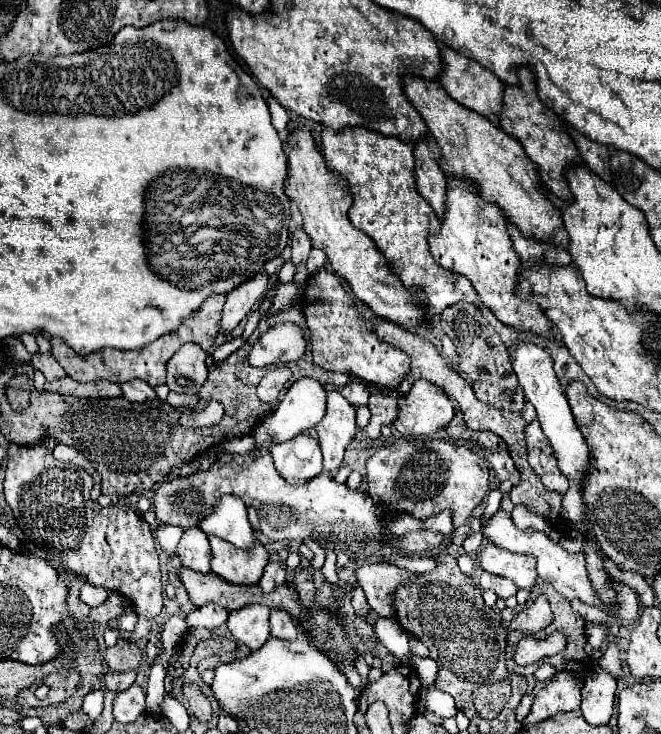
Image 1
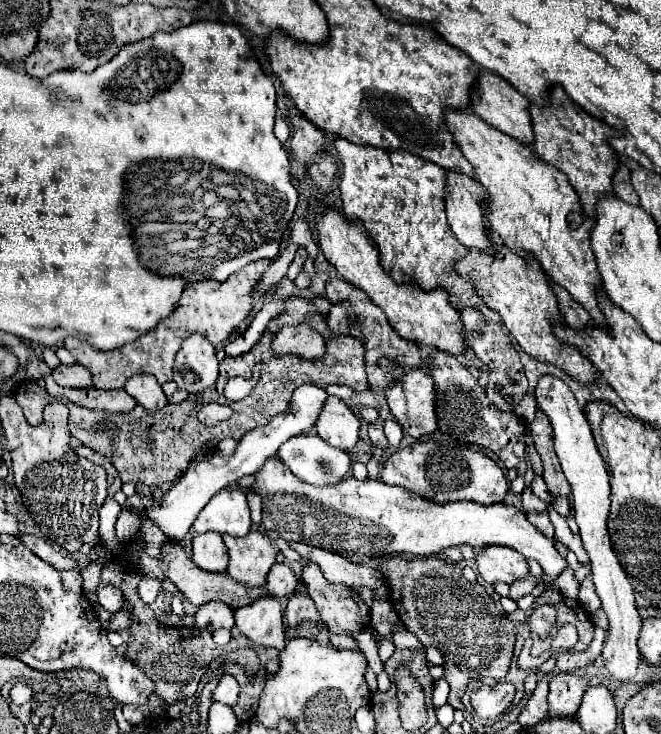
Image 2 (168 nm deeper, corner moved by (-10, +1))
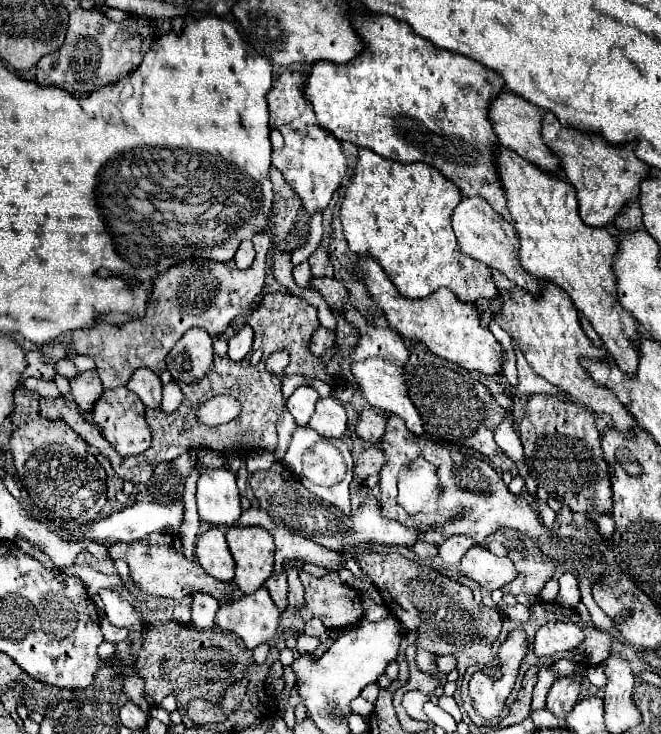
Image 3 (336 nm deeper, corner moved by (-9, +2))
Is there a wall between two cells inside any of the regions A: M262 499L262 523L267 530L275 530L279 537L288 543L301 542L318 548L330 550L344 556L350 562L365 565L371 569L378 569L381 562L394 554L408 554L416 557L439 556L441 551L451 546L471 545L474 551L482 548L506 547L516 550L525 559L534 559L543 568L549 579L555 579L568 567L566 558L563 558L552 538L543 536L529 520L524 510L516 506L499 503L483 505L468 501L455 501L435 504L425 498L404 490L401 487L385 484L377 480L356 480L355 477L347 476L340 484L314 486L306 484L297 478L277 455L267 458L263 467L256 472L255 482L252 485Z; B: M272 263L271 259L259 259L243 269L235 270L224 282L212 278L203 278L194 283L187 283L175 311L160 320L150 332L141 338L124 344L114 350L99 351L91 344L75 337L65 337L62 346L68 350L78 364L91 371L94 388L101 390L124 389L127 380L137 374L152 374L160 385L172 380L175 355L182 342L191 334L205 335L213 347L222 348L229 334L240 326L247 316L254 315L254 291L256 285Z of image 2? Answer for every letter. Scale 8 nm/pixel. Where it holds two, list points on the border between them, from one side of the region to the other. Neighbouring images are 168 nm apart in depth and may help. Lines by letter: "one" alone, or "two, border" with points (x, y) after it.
A: one
B: one

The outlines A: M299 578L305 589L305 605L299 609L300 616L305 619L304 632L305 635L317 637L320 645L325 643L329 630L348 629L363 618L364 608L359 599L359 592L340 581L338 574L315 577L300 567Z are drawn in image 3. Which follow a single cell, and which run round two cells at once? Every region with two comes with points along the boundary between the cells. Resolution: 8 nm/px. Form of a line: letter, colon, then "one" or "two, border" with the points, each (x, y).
A: two, border (305, 622), (315, 616), (328, 630)

